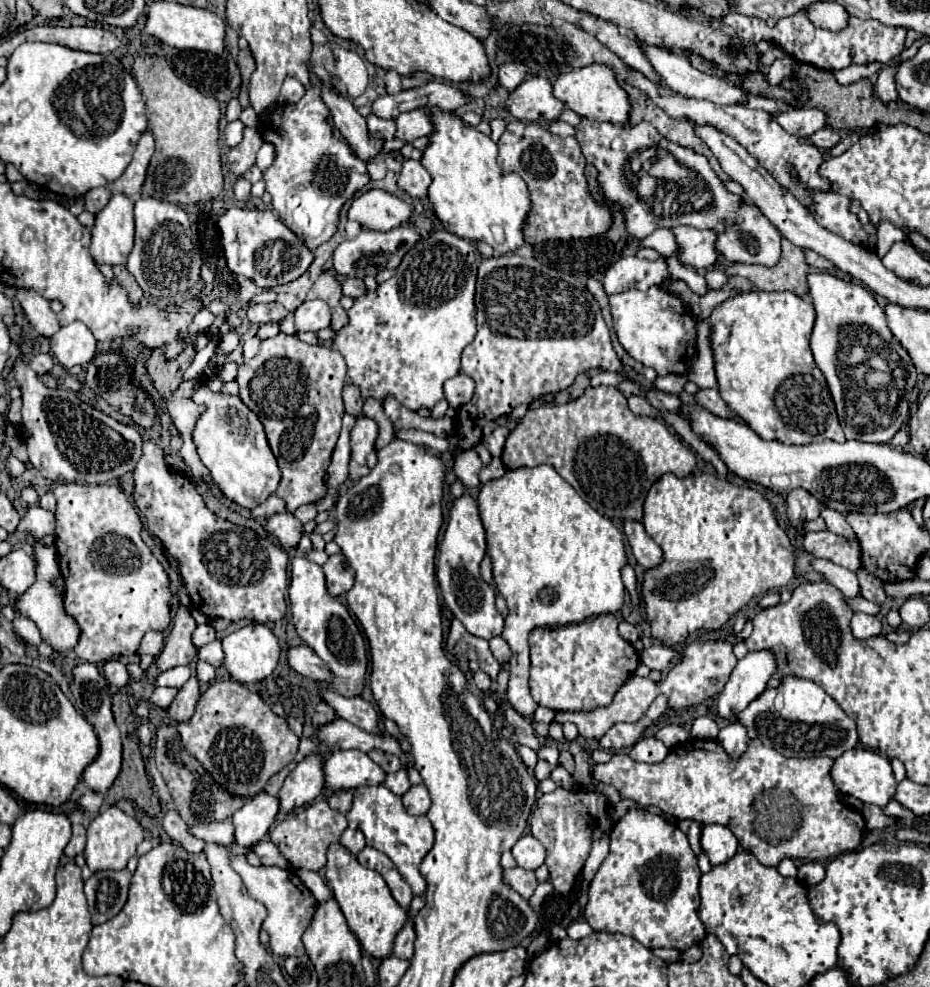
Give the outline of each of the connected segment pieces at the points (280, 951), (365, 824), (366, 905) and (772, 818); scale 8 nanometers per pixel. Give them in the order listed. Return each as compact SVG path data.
M236 855L232 859L234 871L244 879L244 885L256 901L260 901L268 909L268 917L264 921L264 929L270 935L270 949L274 955L288 957L288 955L302 955L304 945L302 945L302 933L310 925L310 919L316 911L316 899L314 895L306 889L306 885L300 881L296 871L292 869L280 869L280 867L252 867L248 865L244 855Z
M376 785L354 789L354 803L346 813L346 819L350 829L360 829L364 833L368 847L378 849L392 859L398 873L416 895L426 893L428 881L420 873L420 863L434 845L434 827L426 815L408 815L400 795L394 795L384 785Z
M330 845L328 851L328 865L326 865L326 879L328 885L346 917L346 923L350 927L350 931L356 935L356 939L362 945L362 951L378 961L392 957L392 949L394 949L394 939L398 935L398 931L404 927L408 915L406 911L396 903L396 899L392 897L386 881L382 879L382 875L378 875L376 871L362 867L356 857L350 857L350 863L344 869L336 869L334 865L334 847Z
M692 739L690 745L676 747L674 751L670 751L670 753L666 755L664 761L654 763L654 765L636 763L636 761L632 761L626 753L614 753L608 763L604 763L604 765L594 765L594 767L592 767L592 777L594 777L596 781L600 781L600 783L606 783L606 785L616 787L622 799L632 799L632 801L636 801L636 803L642 805L642 807L654 805L654 807L662 809L666 815L674 815L676 819L692 819L692 821L696 821L696 823L700 823L700 825L706 825L706 823L720 823L720 825L728 827L728 829L736 835L736 839L740 841L740 847L742 847L744 851L748 851L748 853L754 853L754 857L756 857L762 865L766 865L766 867L778 867L778 863L780 863L782 859L786 859L786 857L792 859L792 861L828 861L830 857L842 855L842 853L846 853L846 851L856 851L856 849L862 845L864 833L866 833L862 815L860 815L860 811L842 805L840 799L836 797L836 785L834 785L832 775L830 775L832 763L834 763L834 761L832 761L830 757L812 757L812 759L796 759L796 757L794 757L794 759L788 759L788 757L780 755L778 751L774 751L772 747L766 747L760 739L752 739L748 744L748 749L734 761L730 755L724 753L724 747L722 747L718 741L714 741L714 739Z

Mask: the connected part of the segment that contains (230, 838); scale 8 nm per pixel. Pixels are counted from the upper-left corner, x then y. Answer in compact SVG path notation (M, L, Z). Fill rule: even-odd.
M232 817L224 819L224 821L218 821L218 823L212 823L212 837L214 837L214 843L220 843L220 845L234 845L234 825L232 825Z

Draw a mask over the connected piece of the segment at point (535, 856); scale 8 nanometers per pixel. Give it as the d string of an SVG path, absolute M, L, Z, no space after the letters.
M524 835L512 847L512 855L514 855L518 867L530 869L530 871L536 871L544 863L544 847L532 835Z

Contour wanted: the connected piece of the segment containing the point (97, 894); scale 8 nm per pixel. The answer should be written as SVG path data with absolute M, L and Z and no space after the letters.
M128 869L100 871L84 883L92 925L102 925L122 911L128 897L130 877Z

